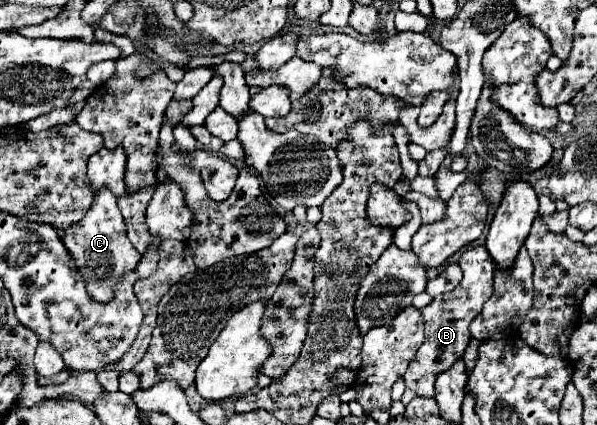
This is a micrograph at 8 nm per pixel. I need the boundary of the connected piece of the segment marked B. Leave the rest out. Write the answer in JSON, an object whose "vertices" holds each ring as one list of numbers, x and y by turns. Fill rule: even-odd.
{"vertices":[[474,246,468,248,462,258,460,258,460,268,464,270,464,278,458,284,456,290,434,297,428,306,422,309,424,319,425,335,424,344,420,346,420,352,414,356,410,362,404,382,410,390,414,390,418,396,434,396,434,382,440,372,450,368,454,360,458,360,468,342,470,342,470,332,468,326,474,320,474,314,478,314,484,306,486,300,492,296,492,274,494,274,494,262,486,250,486,246]]}

